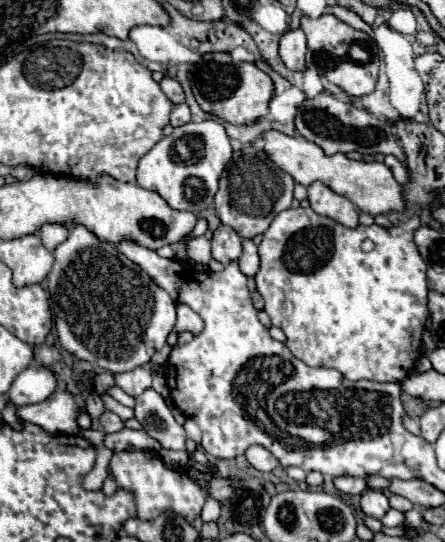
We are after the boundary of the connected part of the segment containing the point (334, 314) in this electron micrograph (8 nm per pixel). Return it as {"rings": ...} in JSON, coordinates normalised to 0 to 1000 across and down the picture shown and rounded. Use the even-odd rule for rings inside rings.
{"rings":[[[652,382],[652,386],[634,389],[634,393],[625,393],[625,397],[616,400],[616,408],[607,411],[607,419],[598,423],[598,430],[593,430],[593,437],[589,437],[589,448],[580,452],[580,467],[584,467],[584,500],[575,504],[575,533],[584,537],[584,544],[589,544],[589,552],[593,552],[593,570],[598,570],[598,577],[607,581],[611,600],[620,600],[620,603],[629,603],[629,607],[638,611],[638,618],[643,618],[643,640],[652,644],[652,651],[656,651],[665,662],[683,666],[683,670],[688,670],[688,673],[697,673],[697,677],[746,677],[746,681],[760,681],[760,685],[764,685],[778,699],[787,699],[787,703],[827,699],[827,703],[885,703],[885,707],[899,707],[899,703],[908,703],[908,699],[926,688],[926,681],[930,681],[935,666],[946,657],[948,611],[953,611],[953,592],[957,592],[957,581],[962,581],[962,511],[957,511],[957,485],[953,485],[953,478],[944,474],[944,467],[939,467],[939,459],[935,459],[935,448],[930,448],[930,426],[935,426],[944,417],[944,404],[930,397],[921,402],[917,411],[894,415],[894,419],[854,419],[854,415],[845,415],[845,411],[840,411],[840,415],[827,415],[827,419],[804,415],[800,423],[782,423],[782,419],[773,419],[773,415],[769,415],[769,411],[760,411],[760,408],[737,408],[737,400],[724,400],[724,397],[706,393],[697,382],[692,382],[692,386],[683,386],[683,382]],[[825,446],[836,448],[840,454],[838,461],[818,463],[813,459]]]}

